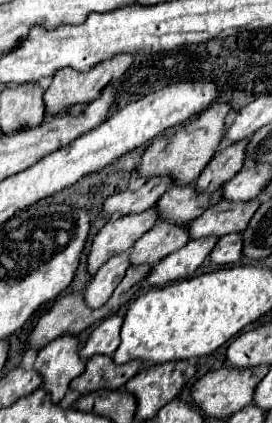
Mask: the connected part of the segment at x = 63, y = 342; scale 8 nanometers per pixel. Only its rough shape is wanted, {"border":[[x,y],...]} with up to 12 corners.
{"border":[[65,334],[39,350],[33,368],[61,402],[85,364],[79,338]]}

